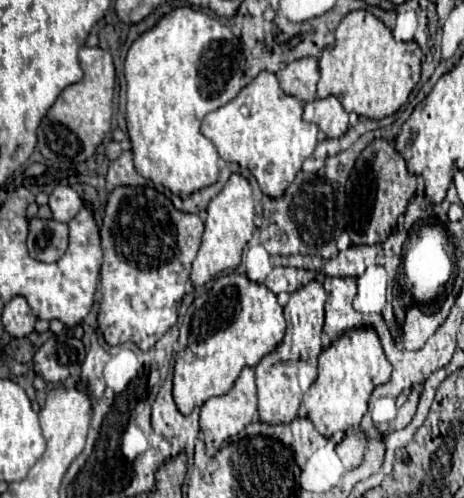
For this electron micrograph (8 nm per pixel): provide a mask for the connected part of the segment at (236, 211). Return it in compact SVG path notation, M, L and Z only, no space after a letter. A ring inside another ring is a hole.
M234 173L228 179L222 193L218 193L208 205L208 219L206 219L202 245L200 245L200 251L192 263L192 273L190 273L194 287L202 287L212 277L220 275L222 271L228 271L228 269L234 271L240 265L242 249L252 239L252 233L256 229L254 217L256 217L256 213L254 213L254 199L252 199L250 183L244 177Z

